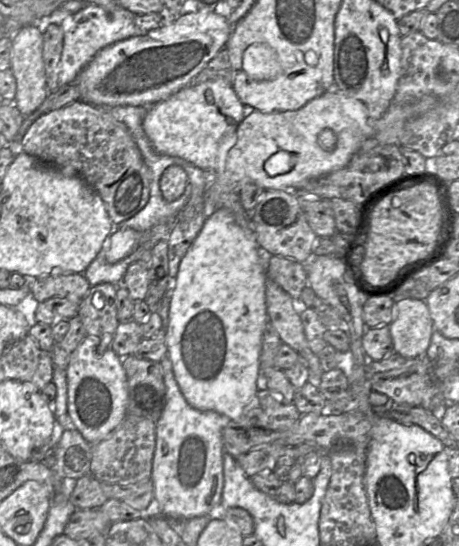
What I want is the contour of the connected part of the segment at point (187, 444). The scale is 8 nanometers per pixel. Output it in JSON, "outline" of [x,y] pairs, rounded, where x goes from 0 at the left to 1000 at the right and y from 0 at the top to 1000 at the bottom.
{"outline":[[[359,652],[349,663],[362,711],[359,744],[340,773],[340,813],[329,881],[336,897],[336,930],[366,951],[414,951],[442,943],[475,945],[488,885],[486,786],[499,767],[468,753],[436,753],[405,734],[381,696],[375,665]]]}

